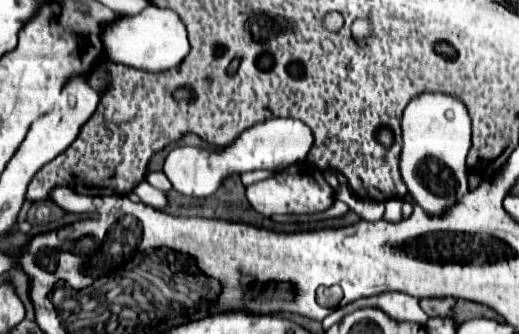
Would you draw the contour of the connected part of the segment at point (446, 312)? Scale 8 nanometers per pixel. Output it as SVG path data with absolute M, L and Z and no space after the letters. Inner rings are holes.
M425 298L419 304L427 316L431 316L431 318L441 316L443 318L443 316L453 316L455 300L453 298Z

